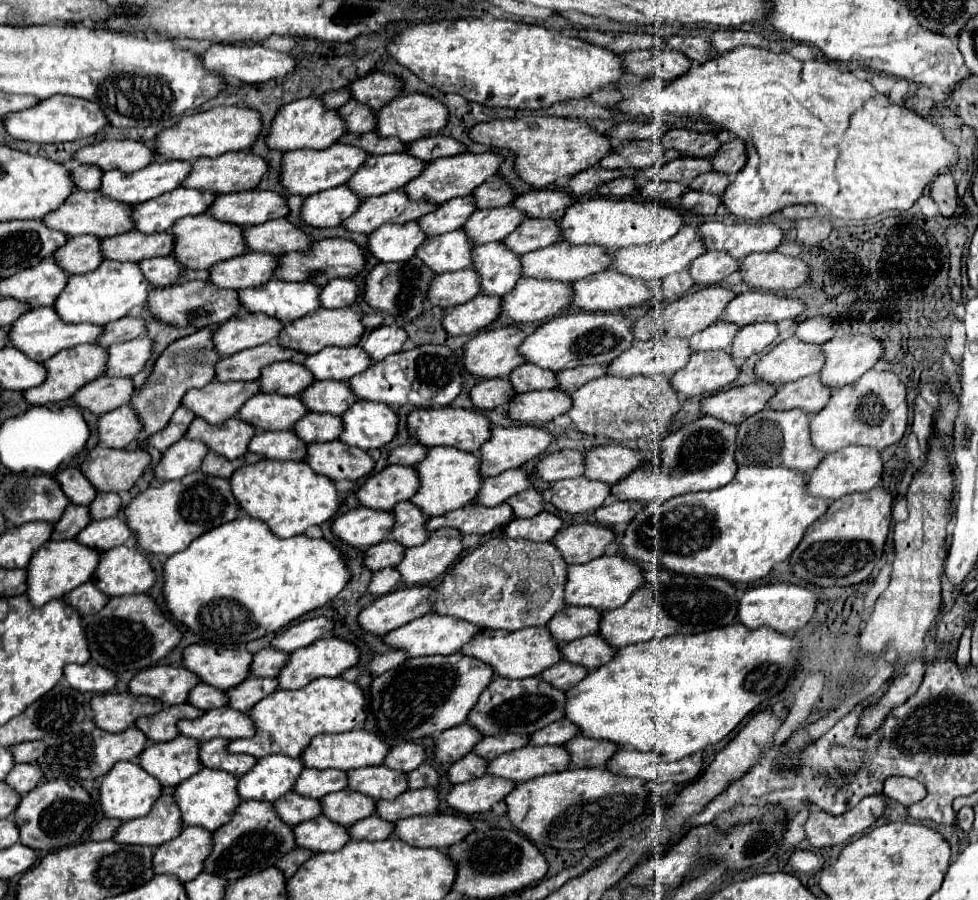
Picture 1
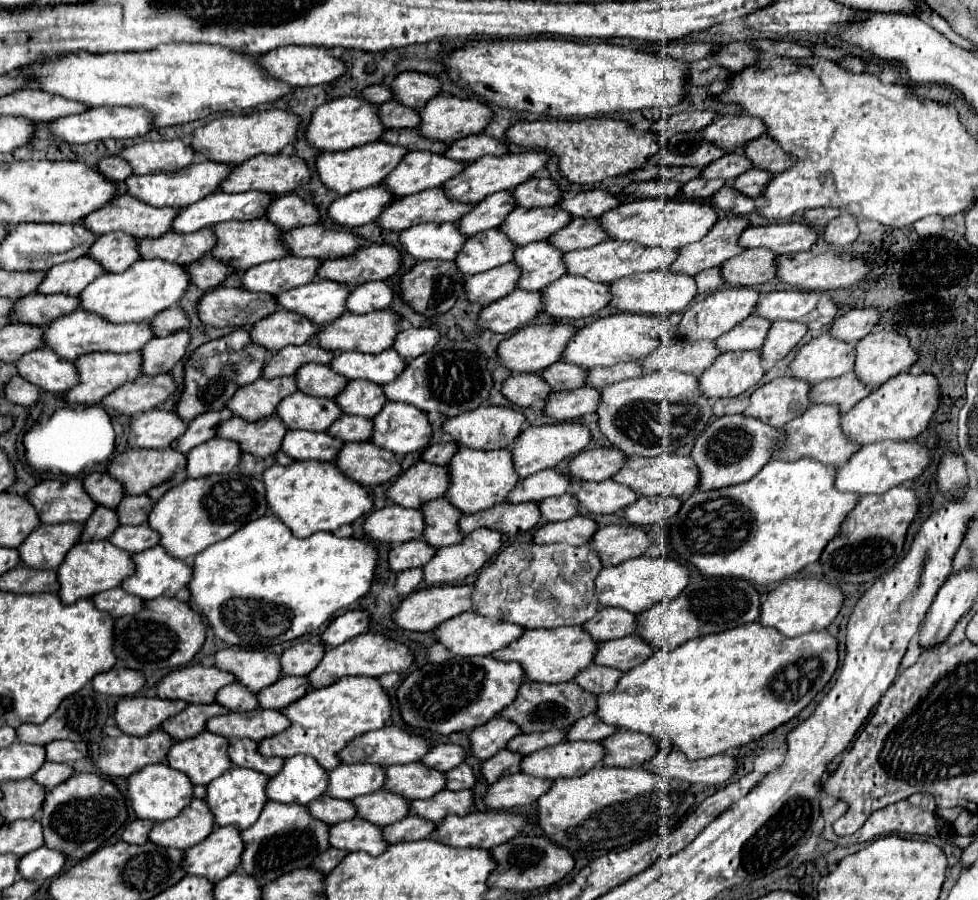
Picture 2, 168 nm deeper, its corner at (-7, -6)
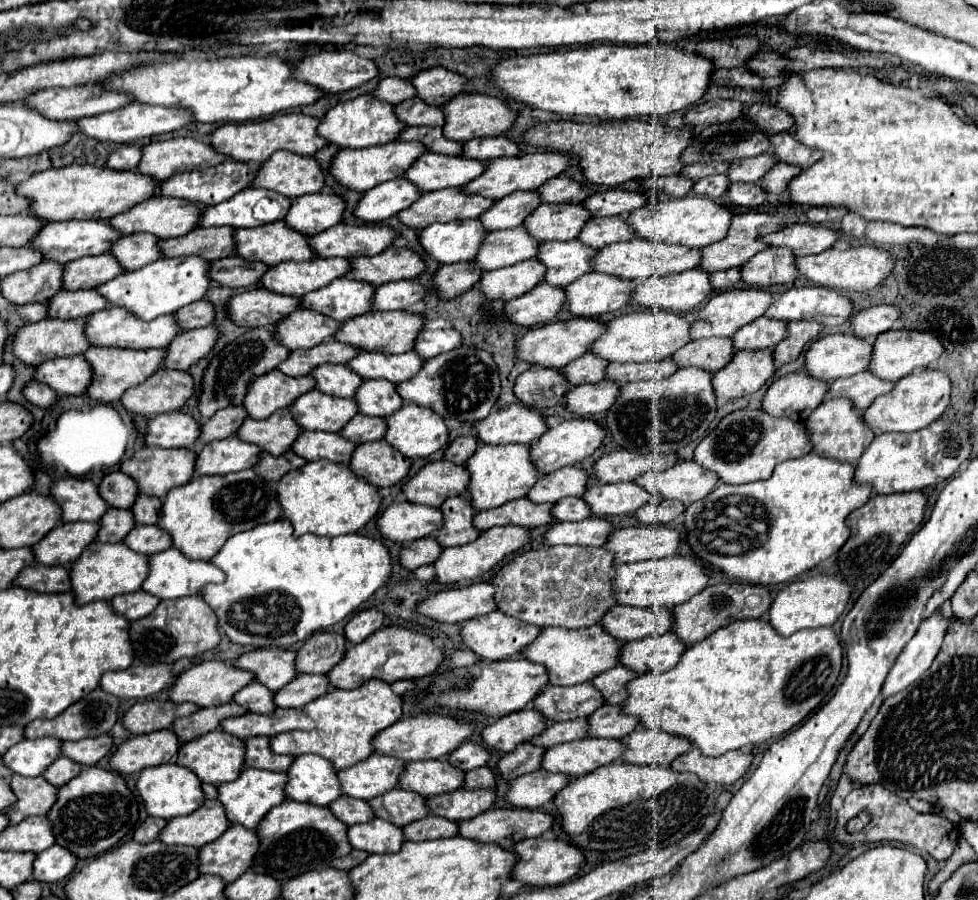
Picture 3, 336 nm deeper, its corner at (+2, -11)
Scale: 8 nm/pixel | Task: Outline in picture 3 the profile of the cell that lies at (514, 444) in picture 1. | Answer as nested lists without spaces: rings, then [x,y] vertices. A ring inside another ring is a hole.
[[[576,418],[576,420],[566,420],[558,426],[548,428],[538,440],[534,440],[530,444],[530,462],[534,464],[534,468],[540,474],[550,474],[556,472],[558,468],[564,466],[572,466],[580,460],[584,460],[586,456],[590,456],[602,442],[604,438],[604,430],[590,418]]]

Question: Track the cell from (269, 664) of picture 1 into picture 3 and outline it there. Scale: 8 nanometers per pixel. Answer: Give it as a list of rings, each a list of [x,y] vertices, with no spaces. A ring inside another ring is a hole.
[[[316,632],[296,652],[294,668],[298,674],[326,674],[344,654],[346,640],[342,634]]]

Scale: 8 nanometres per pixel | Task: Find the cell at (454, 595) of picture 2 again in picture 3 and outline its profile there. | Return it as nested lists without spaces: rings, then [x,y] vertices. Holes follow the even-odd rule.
[[[476,582],[466,588],[442,590],[424,598],[416,606],[416,612],[440,624],[460,624],[464,620],[496,610],[492,594],[494,588],[486,582]]]

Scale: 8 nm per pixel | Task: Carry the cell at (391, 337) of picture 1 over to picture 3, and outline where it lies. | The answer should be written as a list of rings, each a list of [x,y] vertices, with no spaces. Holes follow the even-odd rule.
[[[422,330],[414,340],[414,352],[428,360],[440,352],[450,352],[452,348],[458,348],[462,342],[460,334],[456,330]]]

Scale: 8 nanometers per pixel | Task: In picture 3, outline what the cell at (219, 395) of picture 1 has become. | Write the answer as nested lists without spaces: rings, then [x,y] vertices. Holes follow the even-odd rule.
[[[272,370],[252,382],[242,406],[254,420],[268,418],[272,412],[290,406],[298,396],[310,392],[312,388],[314,380],[310,376],[292,378]]]

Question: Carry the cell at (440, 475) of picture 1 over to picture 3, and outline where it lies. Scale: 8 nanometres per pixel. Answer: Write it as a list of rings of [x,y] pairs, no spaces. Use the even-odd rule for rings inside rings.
[[[480,444],[476,452],[464,462],[464,468],[470,472],[470,484],[468,490],[464,490],[462,496],[470,498],[470,504],[476,512],[498,508],[510,500],[524,498],[528,488],[540,478],[540,474],[532,468],[528,446],[520,444],[508,444],[508,446],[486,446]]]

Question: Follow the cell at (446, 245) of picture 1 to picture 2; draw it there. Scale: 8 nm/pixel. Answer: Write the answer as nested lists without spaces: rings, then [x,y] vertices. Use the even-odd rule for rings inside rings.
[[[487,229],[467,239],[461,255],[457,257],[457,267],[465,275],[483,273],[513,261],[515,249],[517,245],[501,229]]]

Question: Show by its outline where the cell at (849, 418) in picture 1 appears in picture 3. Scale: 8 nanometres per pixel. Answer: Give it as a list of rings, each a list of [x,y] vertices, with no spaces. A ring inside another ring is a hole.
[[[922,370],[900,378],[888,394],[878,396],[872,402],[872,406],[864,410],[862,420],[876,434],[914,432],[932,424],[946,410],[948,400],[950,400],[950,378],[936,370]]]

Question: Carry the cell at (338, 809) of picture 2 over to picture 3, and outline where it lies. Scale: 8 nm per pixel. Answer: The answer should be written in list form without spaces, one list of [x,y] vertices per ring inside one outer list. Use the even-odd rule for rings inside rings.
[[[340,796],[334,802],[328,804],[330,812],[342,820],[344,824],[352,826],[352,824],[360,824],[360,822],[368,822],[372,820],[372,810],[368,808],[368,804],[364,800],[356,800],[350,796]]]

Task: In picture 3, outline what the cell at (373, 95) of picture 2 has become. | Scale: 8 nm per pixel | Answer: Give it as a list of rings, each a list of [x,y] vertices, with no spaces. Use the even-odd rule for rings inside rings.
[[[384,78],[378,82],[376,90],[370,92],[374,98],[384,100],[388,104],[400,104],[408,98],[414,96],[414,88],[410,84],[410,80],[402,80],[402,78]]]

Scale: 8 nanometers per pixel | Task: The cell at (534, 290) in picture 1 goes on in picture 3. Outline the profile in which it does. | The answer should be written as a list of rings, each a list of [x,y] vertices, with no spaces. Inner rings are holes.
[[[584,274],[564,288],[564,310],[572,316],[592,318],[598,314],[614,312],[630,300],[634,284],[616,276]]]

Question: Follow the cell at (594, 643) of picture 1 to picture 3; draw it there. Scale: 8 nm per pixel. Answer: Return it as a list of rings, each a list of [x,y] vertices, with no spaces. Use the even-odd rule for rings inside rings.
[[[666,632],[658,638],[642,638],[634,642],[626,642],[620,648],[618,660],[622,666],[636,674],[644,674],[648,670],[668,670],[670,666],[676,666],[676,660],[680,660],[680,652],[684,652],[686,646],[672,636],[672,632]]]

